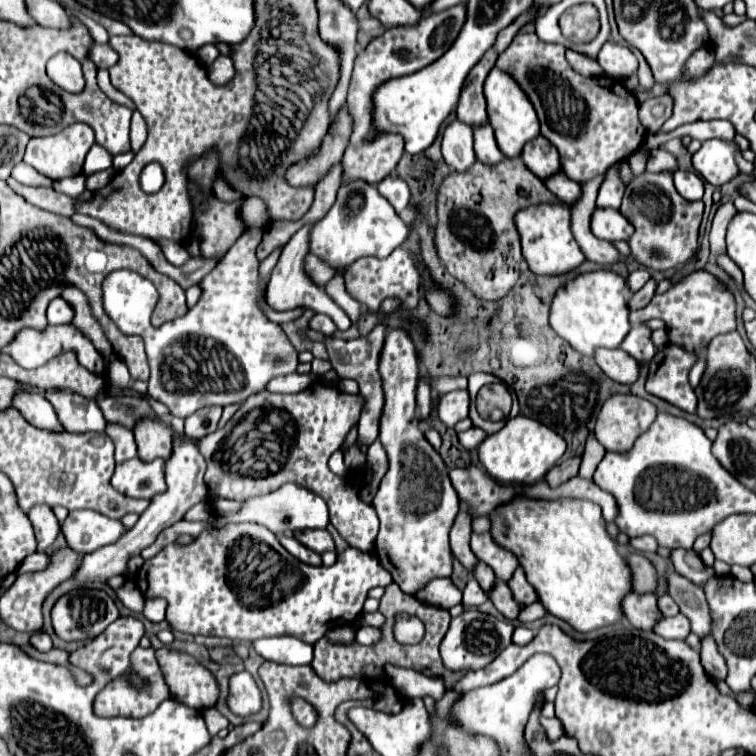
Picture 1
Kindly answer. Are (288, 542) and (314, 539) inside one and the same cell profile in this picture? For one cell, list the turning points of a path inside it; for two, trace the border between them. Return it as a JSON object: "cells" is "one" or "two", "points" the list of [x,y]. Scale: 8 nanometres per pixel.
{"cells":"two","points":[[293,535],[304,546],[307,546],[310,550],[315,550],[321,555]]}

